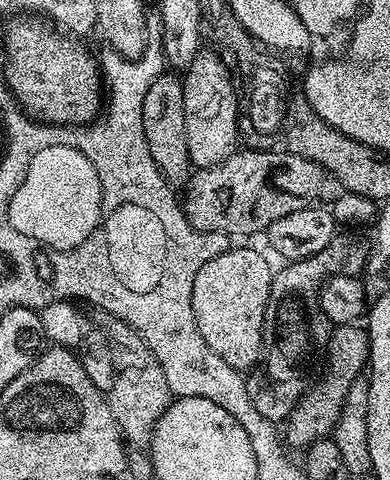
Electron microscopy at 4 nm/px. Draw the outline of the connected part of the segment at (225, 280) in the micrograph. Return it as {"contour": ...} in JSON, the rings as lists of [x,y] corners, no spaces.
{"contour":[[[229,246],[227,251],[218,253],[202,269],[198,269],[198,277],[194,277],[194,293],[192,304],[194,305],[194,321],[198,321],[198,333],[202,333],[202,341],[226,361],[226,365],[233,367],[235,371],[248,373],[261,362],[264,349],[264,318],[266,317],[266,305],[270,301],[270,289],[272,288],[272,276],[274,267],[268,264],[268,259],[260,251],[252,247]]]}

